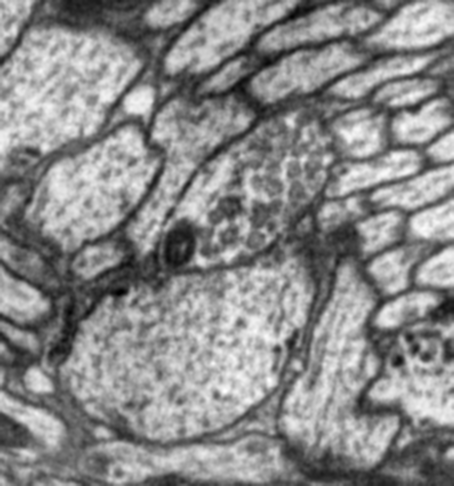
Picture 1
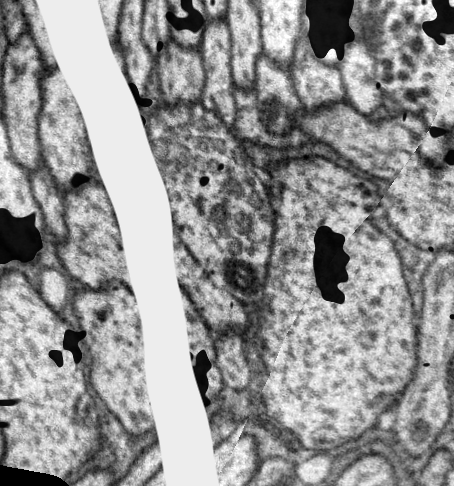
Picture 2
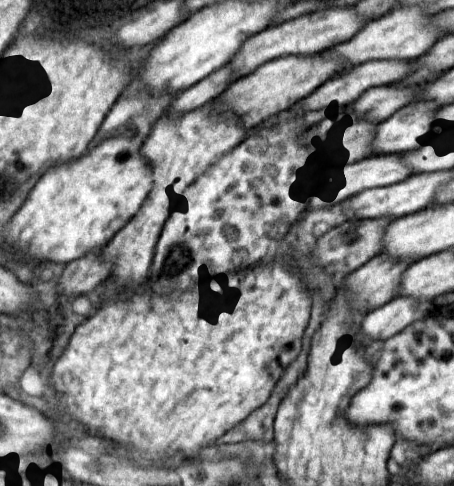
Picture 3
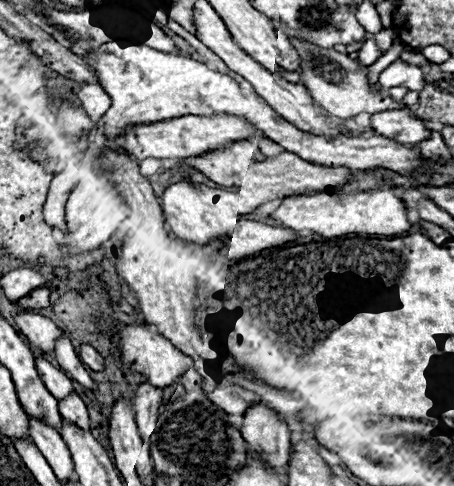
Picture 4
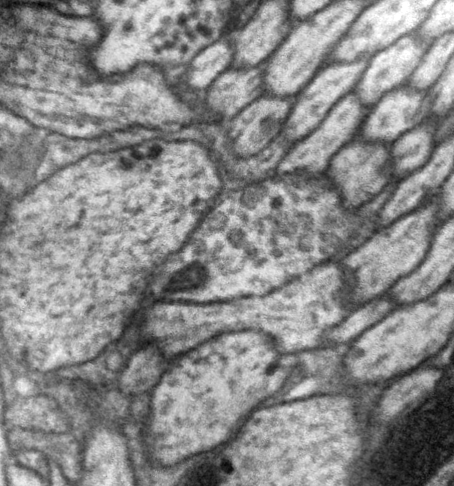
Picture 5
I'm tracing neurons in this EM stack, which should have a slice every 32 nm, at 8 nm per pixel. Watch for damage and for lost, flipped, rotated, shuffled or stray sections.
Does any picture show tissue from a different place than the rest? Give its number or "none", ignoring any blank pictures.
4

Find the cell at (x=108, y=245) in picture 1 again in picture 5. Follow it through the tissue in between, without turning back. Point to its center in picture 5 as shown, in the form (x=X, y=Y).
(x=143, y=367)

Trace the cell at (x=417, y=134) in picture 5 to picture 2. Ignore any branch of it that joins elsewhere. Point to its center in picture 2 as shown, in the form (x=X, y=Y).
(x=156, y=31)

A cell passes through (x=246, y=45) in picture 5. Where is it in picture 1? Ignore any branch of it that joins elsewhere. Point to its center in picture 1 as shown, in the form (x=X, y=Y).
(x=453, y=265)

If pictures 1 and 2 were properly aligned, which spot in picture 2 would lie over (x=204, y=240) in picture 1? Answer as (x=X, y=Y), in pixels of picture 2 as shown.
(x=241, y=249)

